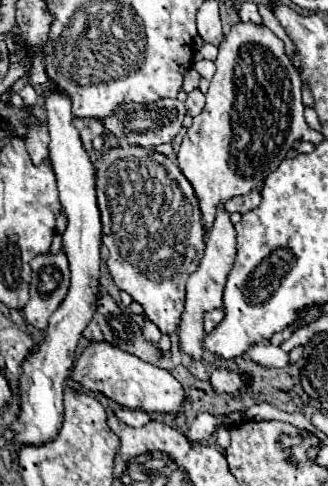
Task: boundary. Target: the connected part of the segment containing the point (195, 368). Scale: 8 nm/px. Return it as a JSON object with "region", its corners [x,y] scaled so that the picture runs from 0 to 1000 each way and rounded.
{"region":[[[549,718],[552,735],[555,735],[555,749],[564,753],[573,763],[607,782],[634,782],[637,767],[625,751],[613,743],[591,741],[579,737],[570,728],[555,724]]]}

